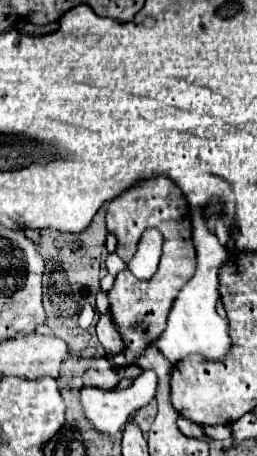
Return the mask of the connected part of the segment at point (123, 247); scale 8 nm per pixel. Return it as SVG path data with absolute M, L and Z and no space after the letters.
M155 175L143 179L141 183L129 187L121 197L115 197L107 209L107 229L117 235L117 255L129 263L141 233L145 229L159 229L165 237L163 255L157 273L151 279L137 279L129 269L123 269L115 277L115 285L109 291L109 311L115 329L123 339L123 355L125 363L119 367L135 365L135 359L159 339L161 331L167 325L167 313L171 311L173 299L181 291L181 287L195 273L195 249L191 241L191 209L185 201L181 189L167 177Z

